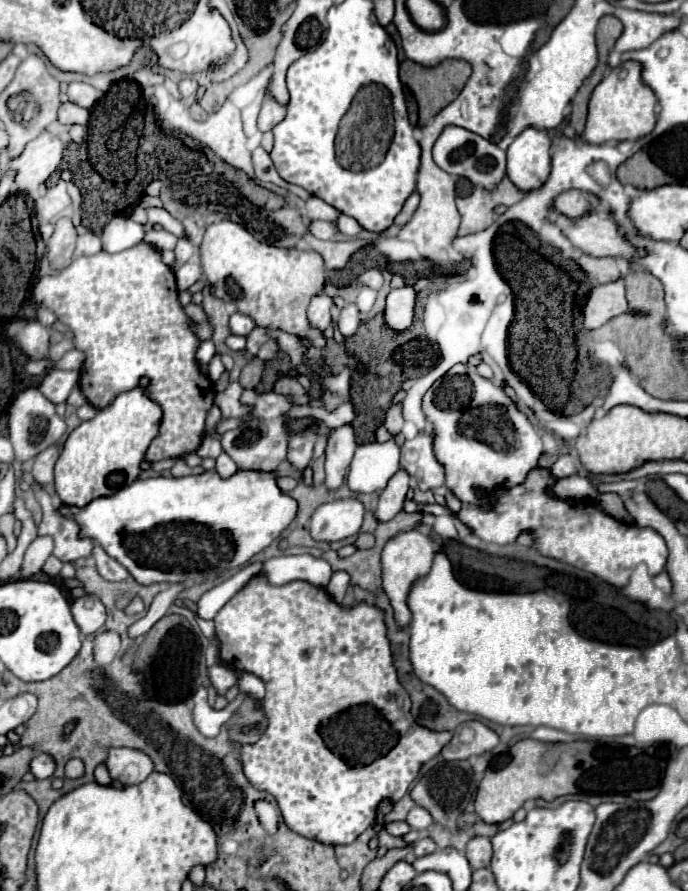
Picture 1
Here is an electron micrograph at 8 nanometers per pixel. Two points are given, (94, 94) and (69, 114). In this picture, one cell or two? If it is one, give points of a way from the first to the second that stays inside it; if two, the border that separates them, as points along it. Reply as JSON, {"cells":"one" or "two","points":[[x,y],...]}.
{"cells":"two","points":[[66,100],[75,103],[76,105],[83,107],[84,109],[91,110]]}

